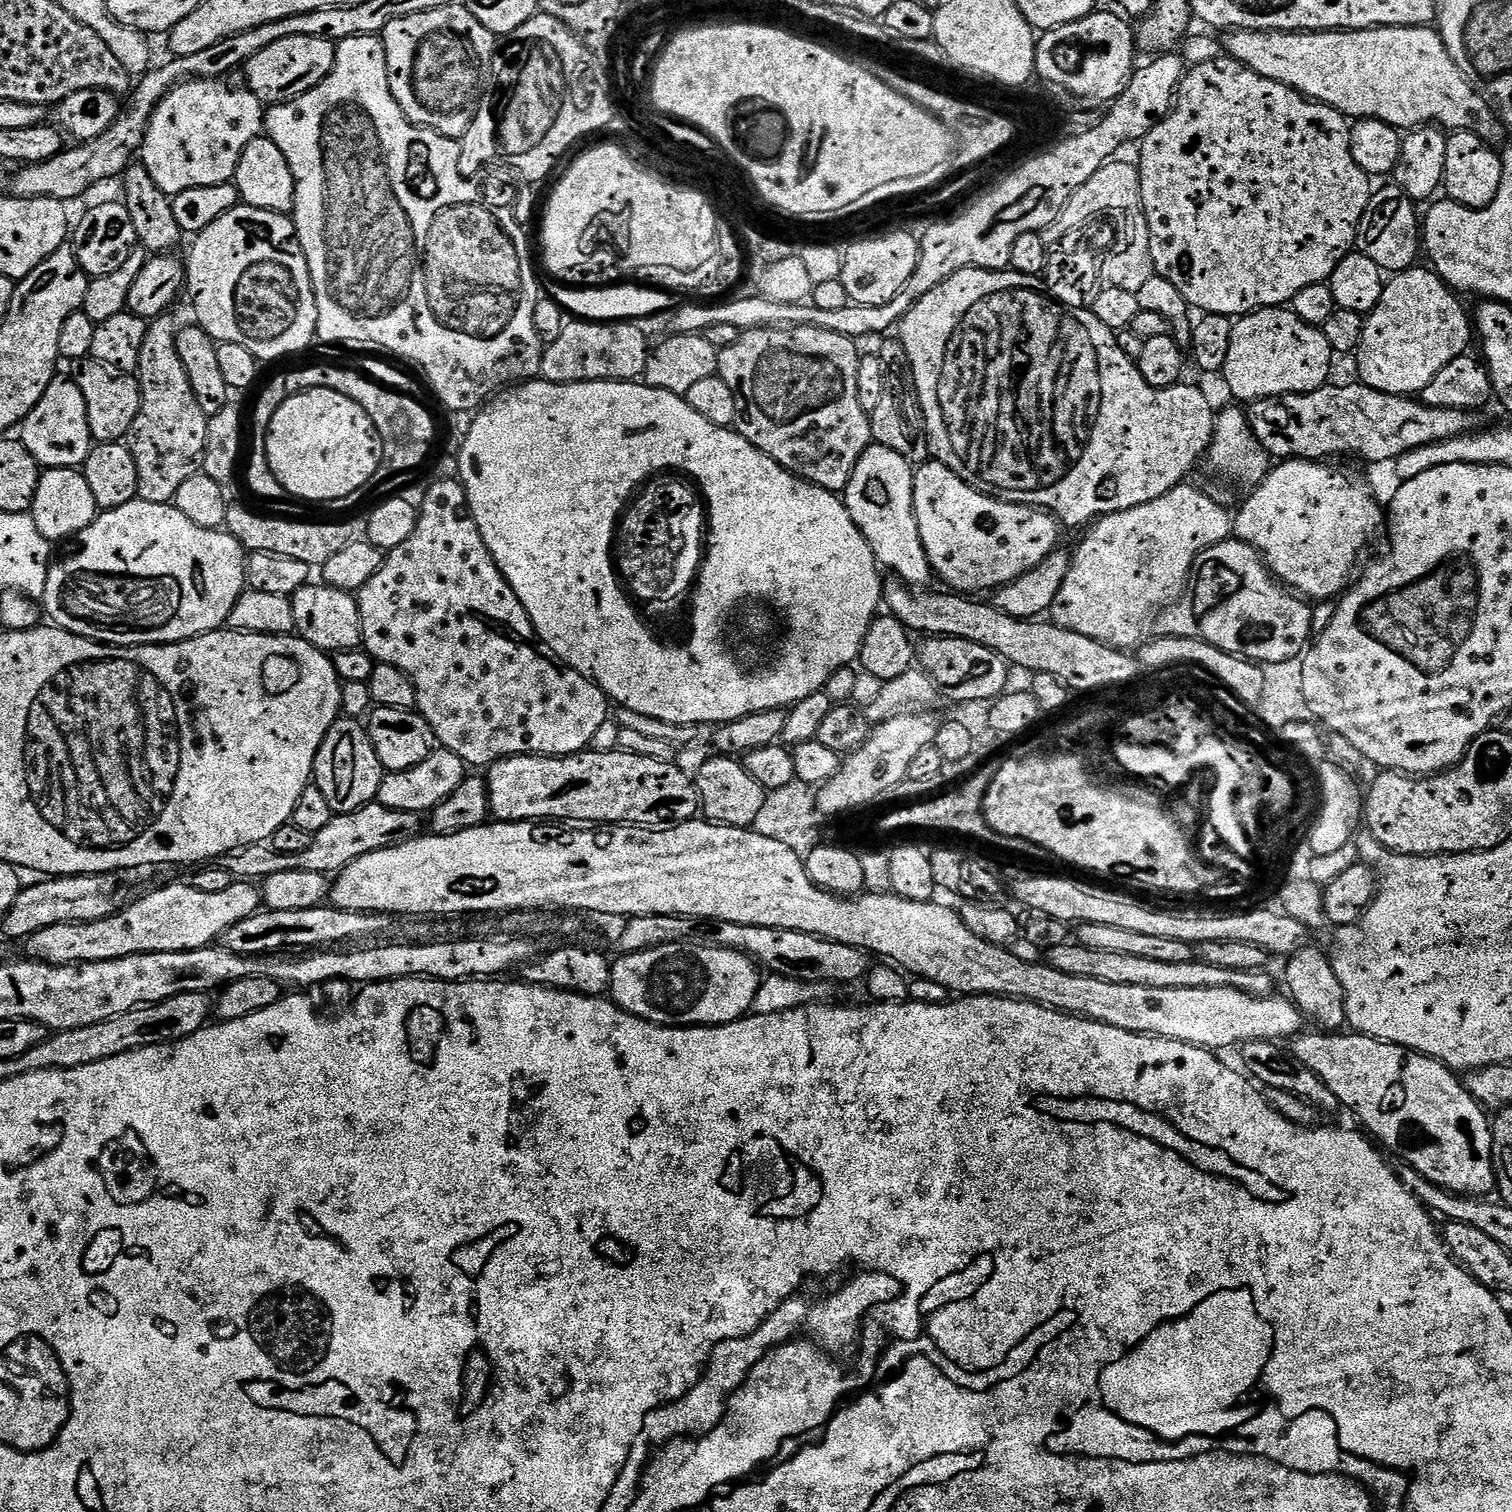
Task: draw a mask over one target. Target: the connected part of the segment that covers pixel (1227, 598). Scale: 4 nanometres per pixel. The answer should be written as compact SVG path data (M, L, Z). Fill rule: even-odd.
M1229 538L1206 549L1192 567L1188 586L1180 599L1160 609L1154 617L1157 637L1177 636L1180 639L1198 639L1234 656L1255 661L1265 666L1303 657L1310 641L1313 605L1307 599L1281 584L1268 570L1264 557L1244 541Z

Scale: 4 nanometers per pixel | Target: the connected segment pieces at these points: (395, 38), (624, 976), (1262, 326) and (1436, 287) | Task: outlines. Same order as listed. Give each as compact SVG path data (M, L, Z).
M460 2L442 6L438 10L426 10L422 14L410 14L390 22L382 33L386 50L386 70L390 78L390 90L394 102L402 106L402 114L412 124L434 130L446 138L461 141L476 113L476 105L482 95L479 56L491 58L498 51L498 38L470 10Z
M685 942L682 944L663 944L657 948L648 948L645 952L635 952L629 956L620 956L612 964L612 976L610 979L610 999L612 1003L618 1005L622 1010L634 1014L643 1020L649 1020L651 1024L663 1024L665 1026L715 1026L717 1024L729 1024L741 1019L752 1009L754 994L758 992L758 986L762 979L761 969L755 960L749 958L744 952L739 952L733 948L715 948L703 942Z
M1281 306L1279 308L1262 308L1254 312L1248 313L1247 316L1241 316L1232 325L1232 337L1230 338L1230 354L1226 354L1226 362L1224 363L1224 371L1222 379L1228 383L1228 388L1237 396L1238 399L1244 400L1240 402L1251 402L1254 400L1261 400L1267 396L1291 396L1294 392L1313 392L1315 388L1322 388L1329 383L1332 372L1332 359L1334 353L1330 342L1326 342L1323 331L1314 326L1310 326L1306 322L1302 322L1295 316L1287 307Z
M1413 266L1404 272L1397 272L1385 283L1382 298L1378 298L1378 306L1367 313L1362 342L1354 353L1356 368L1360 371L1359 383L1370 386L1379 392L1395 396L1415 397L1442 370L1442 366L1450 366L1454 358L1465 355L1469 351L1468 343L1474 340L1474 328L1470 316L1464 313L1460 305L1461 297L1449 288L1431 267Z

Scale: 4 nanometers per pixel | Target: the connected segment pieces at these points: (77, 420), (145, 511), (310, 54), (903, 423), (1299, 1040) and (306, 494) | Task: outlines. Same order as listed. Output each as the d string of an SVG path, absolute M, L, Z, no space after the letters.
M57 378L46 386L46 394L38 398L38 406L30 410L30 414L19 425L18 439L24 443L26 450L34 454L41 469L74 468L79 469L84 459L94 447L90 418L86 414L86 398L82 398L82 390L70 378Z
M139 498L126 502L126 506L109 508L97 515L96 521L78 537L80 549L73 556L65 560L57 559L49 567L46 578L46 590L42 597L42 608L53 625L64 628L87 640L94 640L97 644L110 644L114 648L134 648L142 644L177 644L195 636L203 636L205 632L214 632L223 629L228 623L230 610L234 610L234 602L246 590L246 577L248 575L248 562L244 548L227 530L218 528L203 528L194 526L182 510L176 508L175 503L159 504L146 502Z
M282 38L248 60L244 67L245 85L266 106L290 102L316 88L331 74L336 65L336 46L337 41L326 38Z
M885 339L883 341L885 344L878 349L878 355L884 367L886 386L882 389L882 398L878 402L878 407L870 414L872 439L875 443L894 450L894 454L902 454L902 458L906 458L909 464L919 466L930 456L928 427L924 425L924 411L920 405L918 390L912 377L912 367L904 345L899 339L888 339Z
M1305 1030L1291 1041L1290 1051L1304 1066L1310 1066L1340 1100L1345 1109L1356 1112L1363 1127L1385 1149L1389 1148L1399 1159L1410 1165L1439 1188L1457 1196L1484 1198L1496 1192L1496 1175L1492 1169L1492 1130L1487 1111L1469 1094L1461 1077L1452 1069L1421 1052L1412 1052L1397 1044L1385 1044L1359 1034L1325 1034L1320 1030Z
M309 388L306 392L289 395L282 406L278 406L268 427L266 450L270 470L274 470L278 482L282 482L285 493L300 500L334 502L338 498L346 498L346 494L354 494L354 490L367 489L381 467L380 435L374 422L370 422L370 414L366 414L358 402L346 398L346 394L325 388Z

